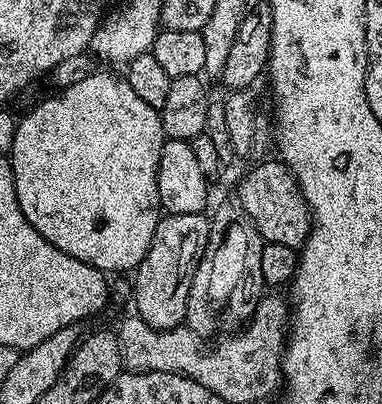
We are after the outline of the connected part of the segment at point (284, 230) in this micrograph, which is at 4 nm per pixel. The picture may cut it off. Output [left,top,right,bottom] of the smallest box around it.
[237,157,311,249]

